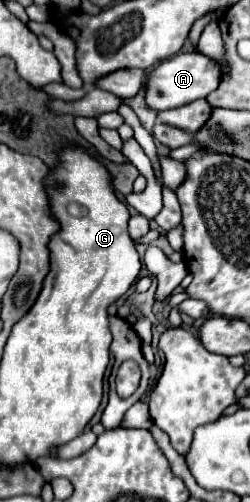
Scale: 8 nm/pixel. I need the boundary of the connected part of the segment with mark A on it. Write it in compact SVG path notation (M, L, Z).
M201 52L175 54L151 70L151 82L147 82L147 90L145 90L145 102L149 108L157 112L179 108L193 100L205 98L209 92L213 92L219 86L219 80L221 80L219 66L209 56Z

